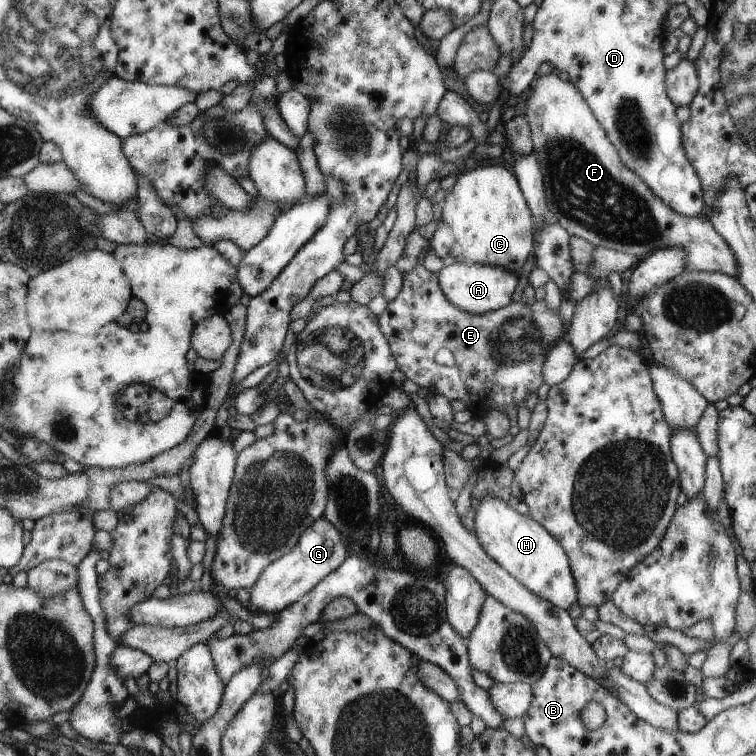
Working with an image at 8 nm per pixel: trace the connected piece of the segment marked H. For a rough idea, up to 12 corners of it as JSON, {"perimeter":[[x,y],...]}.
{"perimeter":[[492,496],[476,536],[520,584],[569,609],[579,587],[563,545]]}

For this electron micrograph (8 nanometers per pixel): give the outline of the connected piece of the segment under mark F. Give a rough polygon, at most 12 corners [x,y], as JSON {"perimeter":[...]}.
{"perimeter":[[536,76],[525,115],[570,236],[736,276],[709,217],[624,164],[583,93]]}

